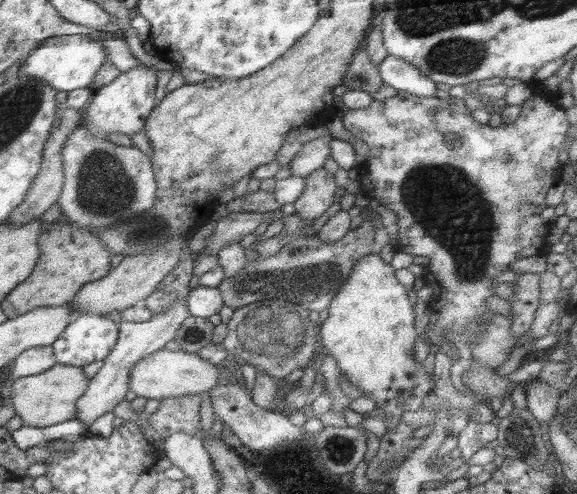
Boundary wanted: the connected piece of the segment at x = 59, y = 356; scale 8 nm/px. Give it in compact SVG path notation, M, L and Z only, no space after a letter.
M78 313L59 337L52 343L53 353L56 360L63 365L83 367L94 361L104 360L115 347L118 340L118 323L108 318L107 315L100 316L95 313Z

